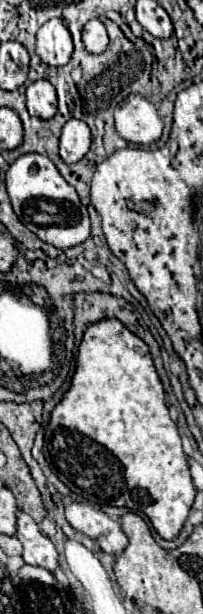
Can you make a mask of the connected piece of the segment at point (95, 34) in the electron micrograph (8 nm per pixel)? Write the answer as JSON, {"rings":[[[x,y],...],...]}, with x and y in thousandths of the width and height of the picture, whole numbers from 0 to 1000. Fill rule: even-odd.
{"rings":[[[483,29],[433,33],[433,39],[404,49],[404,68],[443,88],[502,88],[532,75],[532,55],[512,39]]]}

